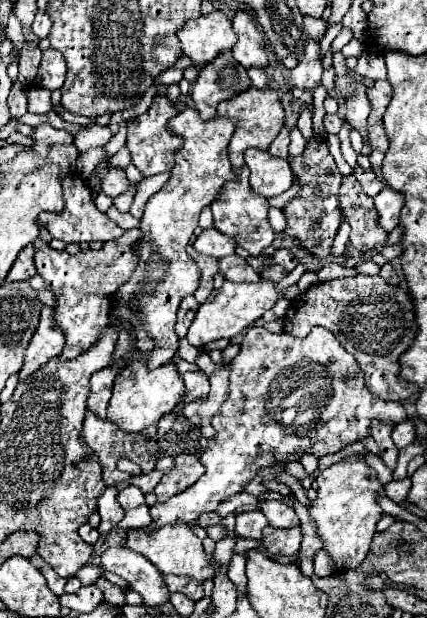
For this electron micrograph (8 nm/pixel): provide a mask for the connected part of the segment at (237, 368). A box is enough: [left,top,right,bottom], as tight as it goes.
[151,327,407,527]

